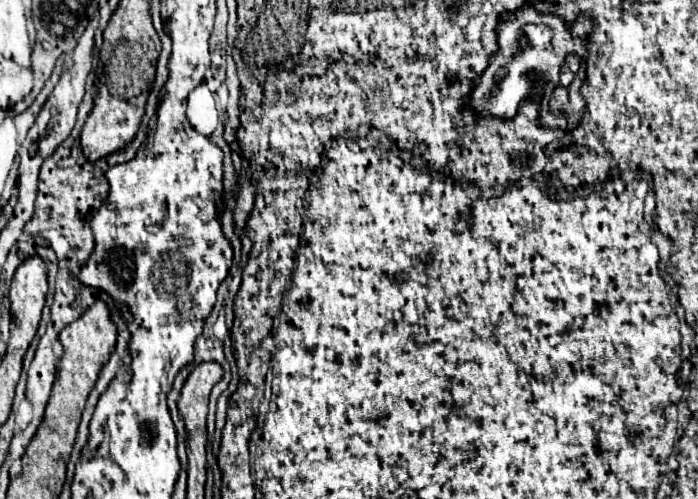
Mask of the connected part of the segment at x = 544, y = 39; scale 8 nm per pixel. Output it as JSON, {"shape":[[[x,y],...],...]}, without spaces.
{"shape":[[[528,26],[528,36],[524,44],[532,44],[536,48],[546,48],[552,38],[552,30],[548,26]]]}

